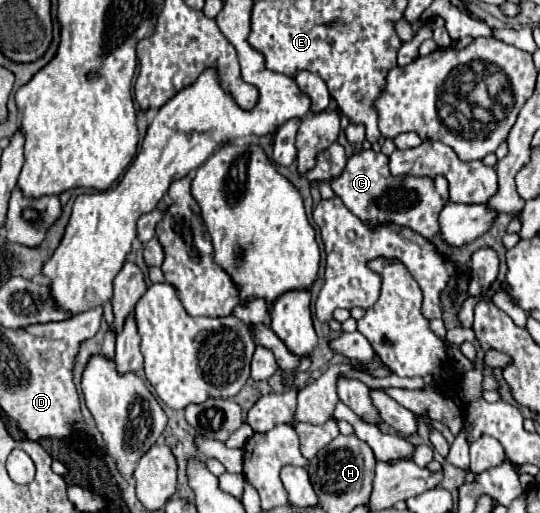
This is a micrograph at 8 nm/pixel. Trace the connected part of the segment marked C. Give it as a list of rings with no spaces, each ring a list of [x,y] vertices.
[[[362,149],[354,153],[344,171],[330,181],[330,187],[334,193],[344,201],[344,205],[364,219],[366,223],[376,223],[384,219],[392,219],[394,223],[412,227],[414,231],[420,231],[426,239],[440,233],[438,215],[448,203],[448,181],[444,177],[410,177],[410,175],[398,175],[392,177],[388,169],[388,157],[384,153],[376,153],[372,149]]]

